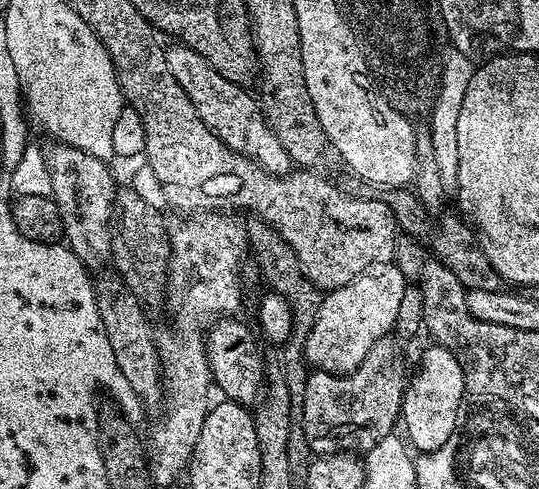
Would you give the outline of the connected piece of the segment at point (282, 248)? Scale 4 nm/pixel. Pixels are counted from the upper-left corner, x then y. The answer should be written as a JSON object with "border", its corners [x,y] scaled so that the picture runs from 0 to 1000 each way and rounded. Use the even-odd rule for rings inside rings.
{"border":[[[497,458],[469,462],[462,472],[460,493],[492,511],[492,530],[484,536],[484,560],[492,566],[492,577],[501,595],[518,605],[525,605],[534,618],[544,640],[544,677],[540,687],[519,710],[521,716],[521,761],[519,771],[527,775],[532,802],[538,804],[536,845],[545,857],[555,859],[562,851],[562,810],[566,808],[566,787],[577,763],[575,751],[566,738],[566,697],[584,671],[584,646],[592,646],[596,628],[597,595],[583,587],[581,575],[566,560],[547,524],[547,515],[521,487],[521,481]]]}

